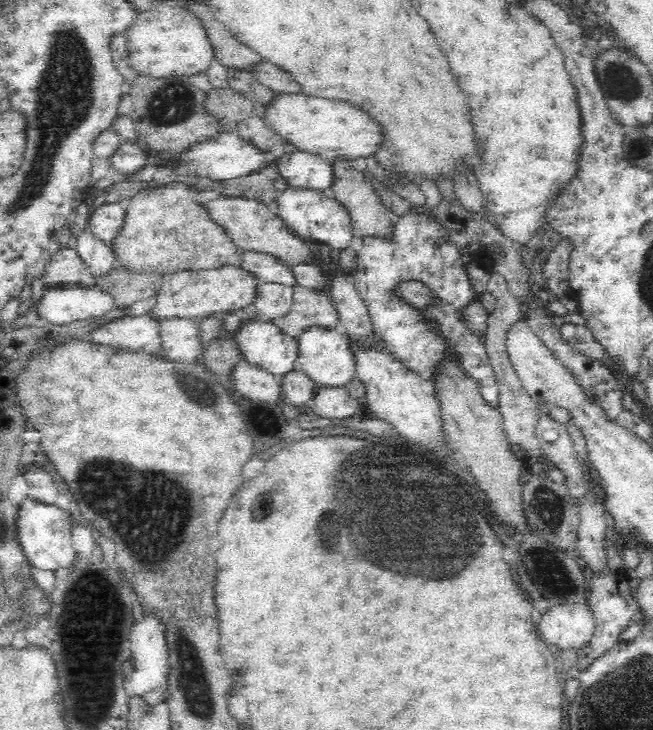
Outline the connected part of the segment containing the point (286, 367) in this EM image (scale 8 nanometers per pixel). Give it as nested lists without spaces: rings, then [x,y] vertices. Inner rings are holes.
[[[242,321],[234,340],[246,361],[275,377],[282,378],[297,368],[297,339],[286,336],[271,321]]]

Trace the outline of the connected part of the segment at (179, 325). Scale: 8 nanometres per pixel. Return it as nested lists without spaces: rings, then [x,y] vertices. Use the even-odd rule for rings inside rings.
[[[163,318],[159,322],[162,339],[162,353],[165,360],[194,363],[207,352],[202,344],[199,323],[187,318]]]

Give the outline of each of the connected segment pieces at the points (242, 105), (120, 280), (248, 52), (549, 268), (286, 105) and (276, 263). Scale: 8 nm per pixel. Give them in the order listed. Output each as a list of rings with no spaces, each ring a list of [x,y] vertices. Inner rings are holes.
[[[229,86],[214,87],[208,92],[208,98],[206,98],[206,107],[220,119],[225,132],[236,132],[241,121],[255,115],[254,103]]]
[[[128,267],[114,268],[108,276],[96,278],[97,288],[110,293],[118,306],[132,306],[136,300],[146,300],[157,294],[162,275],[136,273]]]
[[[198,4],[198,6],[192,6],[192,10],[196,10],[200,18],[204,18],[208,39],[212,41],[212,47],[214,47],[215,60],[227,69],[253,72],[256,66],[264,61],[262,55],[236,40],[230,31],[214,18],[208,6]]]
[[[563,238],[539,269],[546,278],[547,290],[554,298],[569,294],[569,261],[572,242]]]
[[[280,94],[266,107],[263,120],[270,129],[304,152],[320,154],[334,150],[339,158],[352,160],[372,156],[384,144],[382,126],[374,122],[372,116],[362,108],[342,100],[314,98],[306,94]]]
[[[246,252],[240,255],[240,267],[252,271],[258,284],[278,283],[293,287],[297,284],[292,267],[264,252]]]

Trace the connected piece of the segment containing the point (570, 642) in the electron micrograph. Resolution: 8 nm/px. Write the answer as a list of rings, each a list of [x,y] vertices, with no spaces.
[[[586,604],[555,606],[542,616],[538,624],[540,638],[556,644],[560,652],[582,648],[595,631],[593,613]]]

